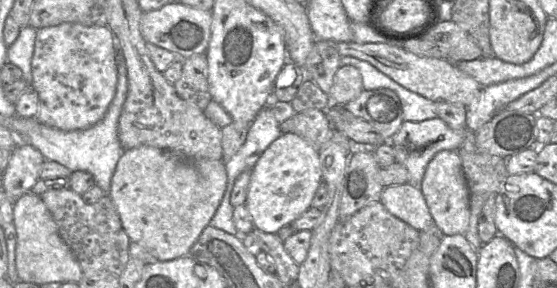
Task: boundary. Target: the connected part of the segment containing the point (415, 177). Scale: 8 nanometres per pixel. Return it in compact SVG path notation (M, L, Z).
M436 117L421 122L403 121L395 135L386 142L390 142L393 146L396 162L407 169L409 173L408 183L420 188L425 171L432 158L443 150L458 151L464 139L465 130L453 130L442 119Z

